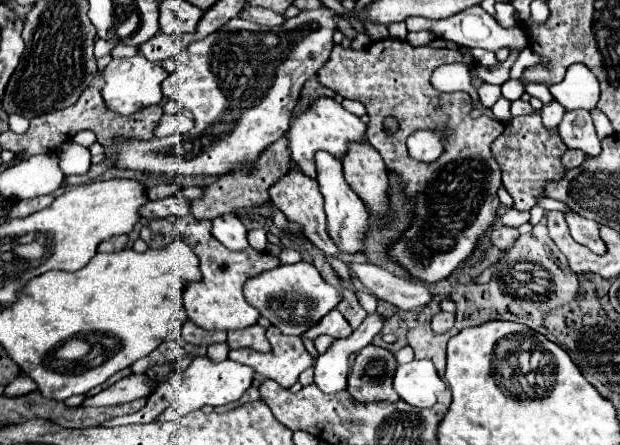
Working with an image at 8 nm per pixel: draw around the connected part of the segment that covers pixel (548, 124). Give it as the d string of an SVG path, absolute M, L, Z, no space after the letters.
M555 100L541 108L541 116L543 116L545 128L557 128L559 120L563 118L563 114L565 114L565 108L559 102L555 102Z

